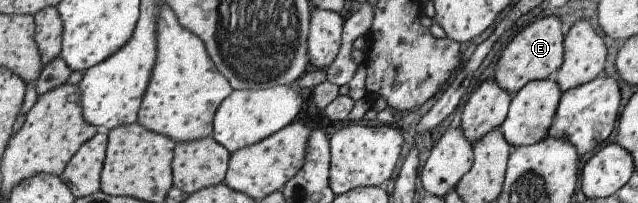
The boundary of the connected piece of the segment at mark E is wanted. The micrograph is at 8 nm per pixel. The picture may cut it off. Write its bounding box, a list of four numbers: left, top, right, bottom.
[496,17,564,95]

